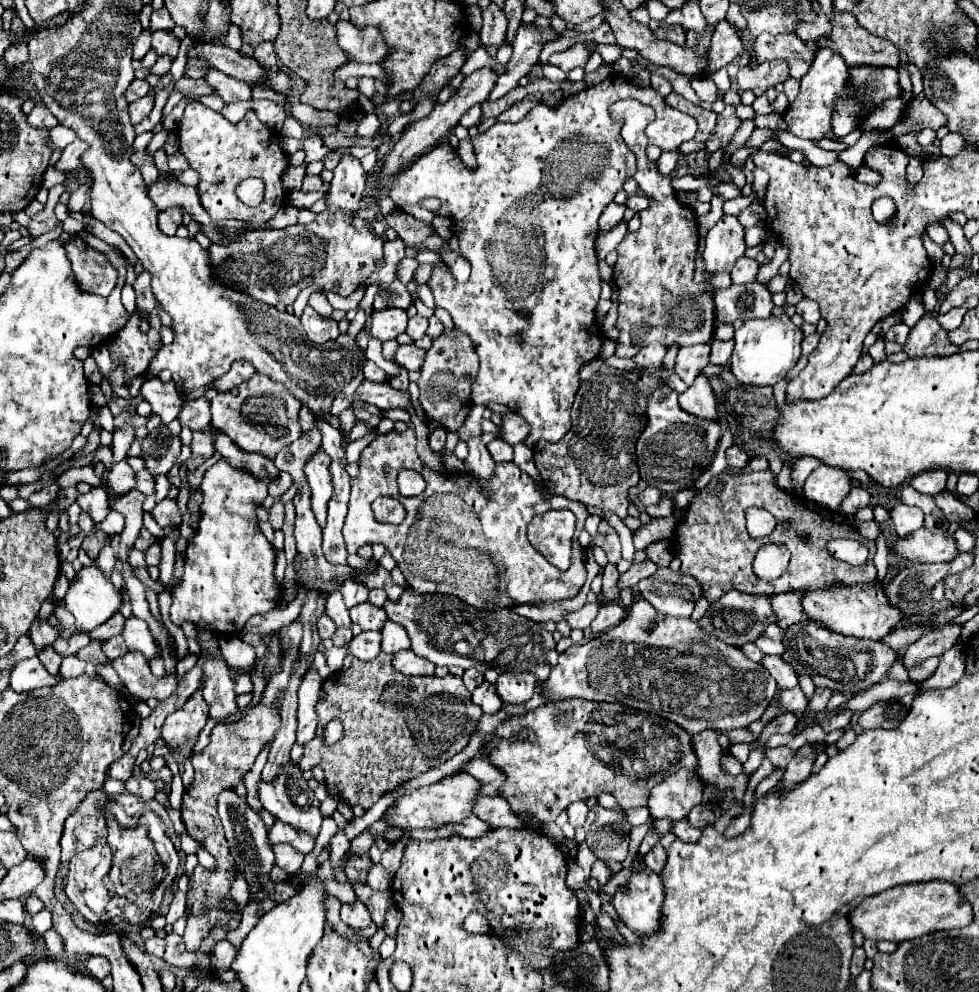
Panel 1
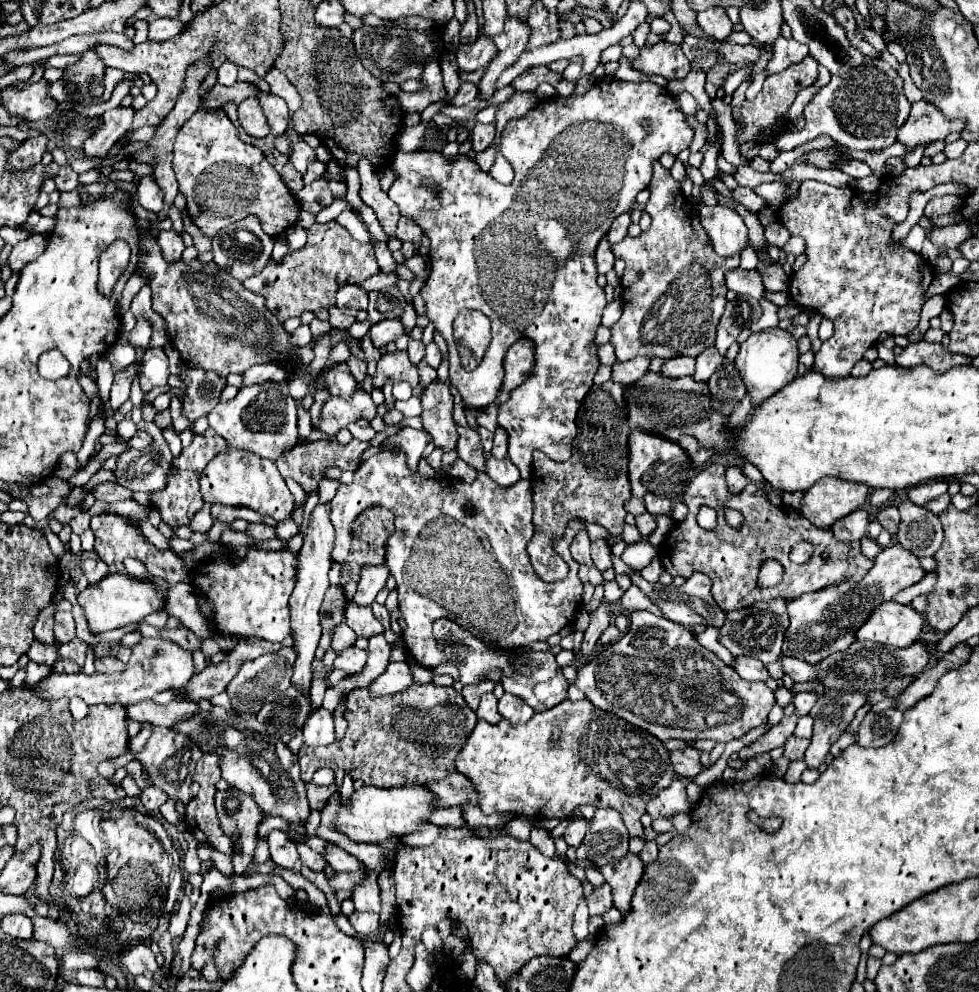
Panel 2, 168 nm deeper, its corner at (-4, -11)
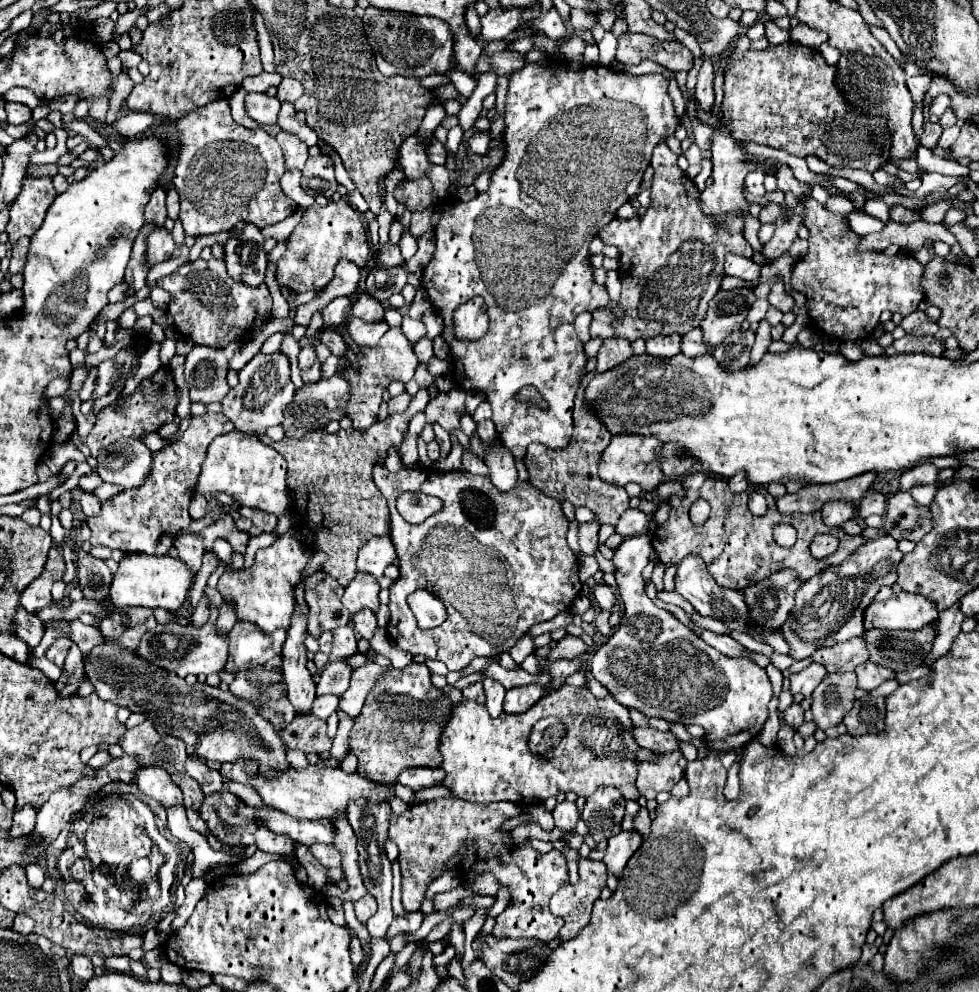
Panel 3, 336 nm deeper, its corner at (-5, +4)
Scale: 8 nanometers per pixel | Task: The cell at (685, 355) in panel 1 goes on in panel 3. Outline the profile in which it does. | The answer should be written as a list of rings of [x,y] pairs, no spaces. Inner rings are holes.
[[[653,336],[645,342],[645,352],[657,358],[671,358],[681,352],[681,336]]]

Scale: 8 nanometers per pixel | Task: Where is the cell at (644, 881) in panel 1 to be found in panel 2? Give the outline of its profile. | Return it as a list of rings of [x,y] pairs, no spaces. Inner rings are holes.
[[[628,853],[624,859],[608,863],[600,867],[600,873],[604,875],[606,883],[612,887],[614,895],[614,907],[622,913],[630,913],[630,901],[634,895],[634,889],[638,887],[642,875],[644,875],[644,863],[640,857]]]

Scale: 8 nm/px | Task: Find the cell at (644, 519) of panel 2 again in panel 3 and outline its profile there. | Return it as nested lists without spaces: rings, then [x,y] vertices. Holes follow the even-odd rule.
[[[629,508],[621,518],[619,522],[615,524],[615,532],[621,534],[623,538],[629,538],[629,536],[643,536],[647,534],[647,514],[643,514],[641,510],[637,508]]]

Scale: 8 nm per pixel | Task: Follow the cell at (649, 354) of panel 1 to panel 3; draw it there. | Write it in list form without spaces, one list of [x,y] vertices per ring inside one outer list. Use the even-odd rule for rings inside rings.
[[[609,338],[601,344],[597,352],[597,372],[607,372],[631,356],[633,356],[631,342],[623,338]]]

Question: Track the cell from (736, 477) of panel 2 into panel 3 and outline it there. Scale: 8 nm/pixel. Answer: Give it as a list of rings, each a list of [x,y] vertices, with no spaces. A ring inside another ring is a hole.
[[[739,472],[739,474],[735,474],[729,482],[729,490],[733,492],[733,494],[741,494],[741,492],[745,492],[747,488],[749,488],[749,482],[747,482],[747,476],[743,476],[743,472]]]

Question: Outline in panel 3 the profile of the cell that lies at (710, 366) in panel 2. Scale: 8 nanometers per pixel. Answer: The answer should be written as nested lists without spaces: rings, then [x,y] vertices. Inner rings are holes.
[[[695,328],[693,332],[687,332],[683,338],[681,338],[681,352],[685,356],[701,356],[705,352],[709,352],[707,346],[701,344],[701,332]]]

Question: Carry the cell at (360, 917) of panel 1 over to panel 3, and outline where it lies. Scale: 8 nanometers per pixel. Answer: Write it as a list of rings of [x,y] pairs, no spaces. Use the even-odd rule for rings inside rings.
[[[365,894],[361,900],[355,902],[355,914],[357,914],[357,920],[361,924],[365,924],[375,912],[377,912],[377,902],[371,894]]]

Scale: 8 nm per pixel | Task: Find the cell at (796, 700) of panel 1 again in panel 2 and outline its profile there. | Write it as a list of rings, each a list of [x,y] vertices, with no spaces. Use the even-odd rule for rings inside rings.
[[[796,693],[796,695],[794,695],[794,707],[796,707],[794,715],[796,715],[796,717],[808,715],[810,709],[814,707],[816,699],[818,699],[818,697],[816,697],[814,693]]]

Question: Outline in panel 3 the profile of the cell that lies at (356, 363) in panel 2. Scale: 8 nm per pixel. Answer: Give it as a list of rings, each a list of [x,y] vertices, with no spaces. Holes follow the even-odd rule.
[[[325,328],[325,332],[321,334],[319,342],[325,344],[335,356],[343,356],[343,352],[345,352],[345,348],[347,348],[347,344],[343,342],[343,338],[341,338],[337,332],[329,332],[327,328]]]

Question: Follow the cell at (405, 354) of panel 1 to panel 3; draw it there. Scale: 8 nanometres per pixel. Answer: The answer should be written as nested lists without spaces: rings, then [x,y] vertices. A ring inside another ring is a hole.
[[[389,328],[389,332],[379,340],[377,346],[359,350],[357,362],[359,362],[359,368],[349,366],[343,372],[343,378],[349,384],[349,402],[345,406],[345,416],[351,418],[351,428],[365,430],[377,420],[375,414],[379,410],[381,394],[383,394],[385,386],[389,386],[395,380],[399,380],[403,384],[409,382],[413,378],[413,374],[415,374],[415,368],[417,368],[419,360],[415,356],[409,340],[401,332],[401,328]]]

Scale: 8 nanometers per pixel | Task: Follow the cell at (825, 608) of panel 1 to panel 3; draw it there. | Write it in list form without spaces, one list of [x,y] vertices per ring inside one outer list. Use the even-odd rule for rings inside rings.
[[[893,594],[885,602],[873,602],[865,610],[865,630],[919,630],[937,620],[939,612],[935,602],[915,594]]]

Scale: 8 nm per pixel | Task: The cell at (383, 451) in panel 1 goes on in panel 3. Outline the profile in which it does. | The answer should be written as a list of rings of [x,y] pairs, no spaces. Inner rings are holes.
[[[375,466],[373,480],[389,502],[391,538],[401,570],[401,576],[389,588],[391,620],[387,624],[387,634],[405,652],[445,662],[449,670],[463,670],[477,656],[493,658],[509,652],[533,624],[567,612],[581,592],[577,556],[565,540],[569,522],[561,512],[559,500],[541,494],[529,482],[519,482],[511,492],[501,492],[487,476],[469,472],[445,472],[439,476],[431,470],[389,472],[385,466]],[[403,492],[423,492],[441,498],[445,506],[439,512],[439,528],[467,532],[471,534],[471,540],[479,540],[483,548],[491,548],[493,552],[493,574],[483,574],[479,586],[455,586],[441,598],[447,608],[447,620],[431,630],[417,628],[415,616],[407,606],[407,596],[417,588],[427,590],[423,568],[419,568],[419,552],[423,552],[427,532],[435,528],[435,516],[419,526],[407,524],[395,508],[395,502]],[[513,608],[519,610],[519,620],[513,620]]]

